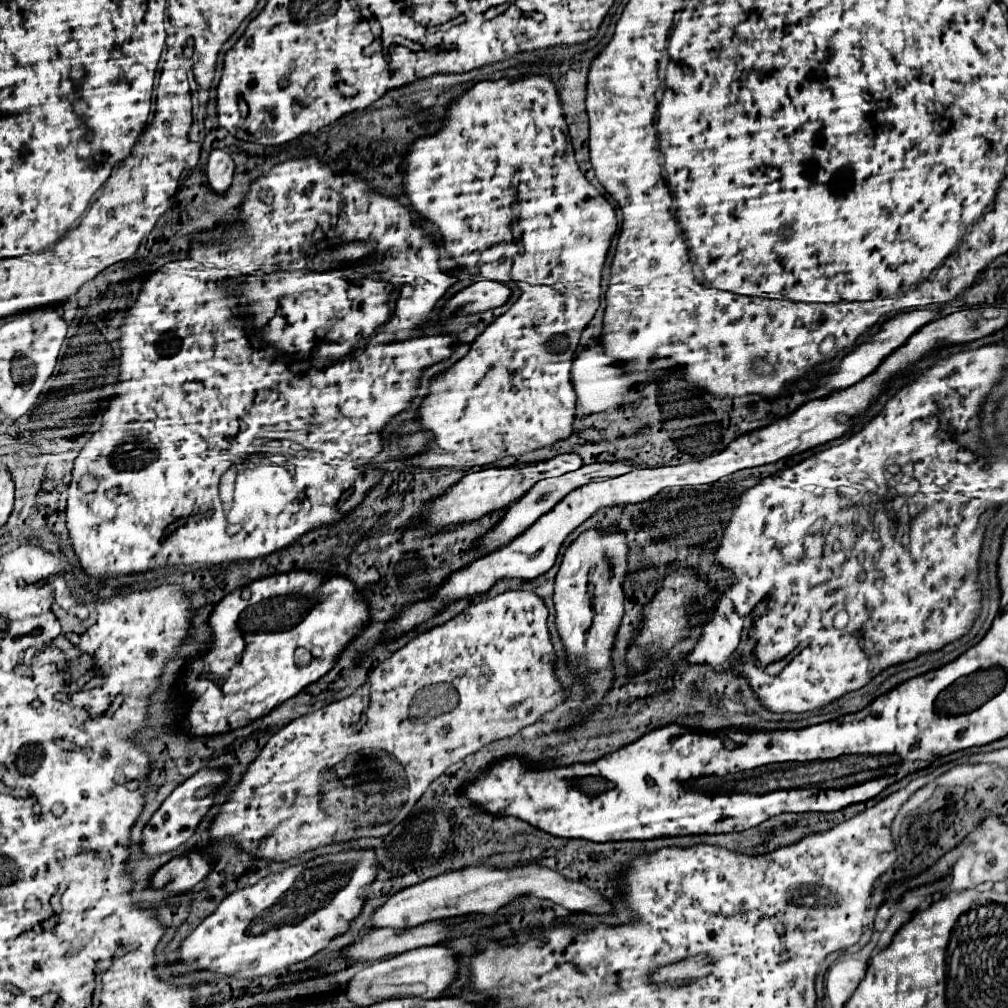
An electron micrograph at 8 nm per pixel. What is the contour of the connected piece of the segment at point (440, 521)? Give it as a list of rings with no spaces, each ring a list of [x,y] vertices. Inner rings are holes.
[[[563,454],[549,462],[539,464],[527,464],[527,466],[511,466],[511,468],[483,468],[469,472],[463,476],[457,484],[451,484],[441,496],[435,496],[433,500],[427,500],[423,504],[423,514],[415,522],[425,528],[449,528],[455,524],[467,524],[473,520],[479,520],[487,512],[497,512],[519,500],[527,490],[531,490],[533,484],[547,478],[563,476],[565,472],[573,472],[581,466],[581,458],[577,454]]]

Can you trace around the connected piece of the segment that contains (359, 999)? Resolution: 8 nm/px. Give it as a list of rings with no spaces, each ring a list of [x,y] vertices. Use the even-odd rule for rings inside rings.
[[[425,946],[425,948],[417,948],[411,952],[403,952],[399,956],[393,956],[389,960],[379,960],[375,964],[365,966],[347,986],[345,986],[345,996],[349,1002],[357,1004],[357,1006],[369,1006],[373,1002],[379,1000],[379,994],[375,996],[375,992],[379,990],[379,986],[415,986],[415,984],[423,984],[425,992],[419,994],[423,998],[437,998],[455,978],[457,972],[457,964],[455,964],[455,954],[453,950],[445,948],[445,946]]]

